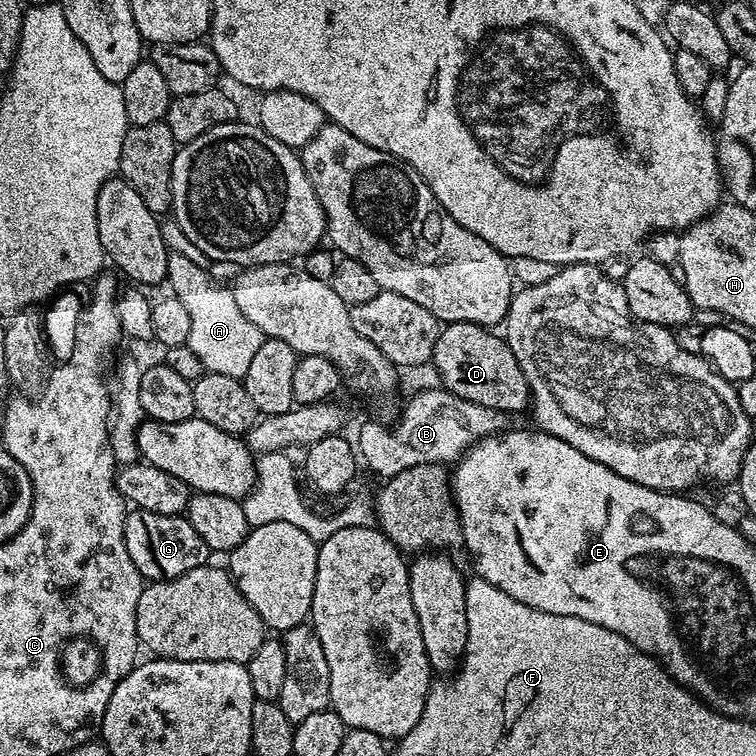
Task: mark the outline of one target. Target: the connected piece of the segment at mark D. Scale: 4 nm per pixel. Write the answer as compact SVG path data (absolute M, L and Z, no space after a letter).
M470 322L445 323L440 333L436 336L436 345L432 351L431 367L436 367L440 375L439 383L442 388L452 392L458 398L468 399L477 403L478 406L492 407L498 412L512 414L520 412L529 407L530 397L528 394L528 383L522 374L522 366L518 366L518 358L510 350L507 339L503 335L495 336L495 331L483 328L480 324Z

